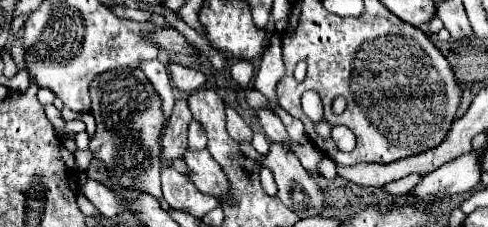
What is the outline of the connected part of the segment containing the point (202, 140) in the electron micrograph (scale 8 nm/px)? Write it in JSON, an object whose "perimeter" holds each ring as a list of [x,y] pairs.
{"perimeter":[[[190,122],[188,130],[188,150],[204,150],[206,148],[206,134],[202,132],[202,126],[198,122]]]}

